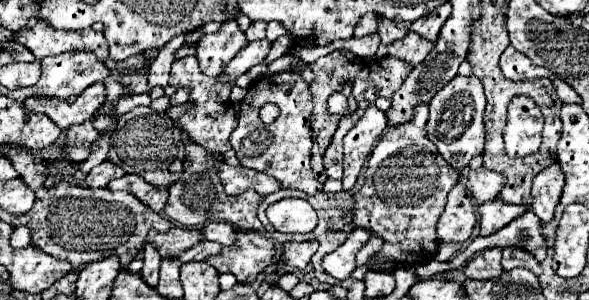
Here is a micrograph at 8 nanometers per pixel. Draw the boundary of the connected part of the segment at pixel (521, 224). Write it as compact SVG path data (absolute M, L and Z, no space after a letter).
M530 211L518 219L514 219L512 223L508 223L504 229L500 229L498 233L492 233L488 237L476 237L458 257L462 257L462 263L472 259L472 255L484 251L484 249L492 249L492 247L522 247L530 253L534 253L534 257L538 261L544 261L546 257L546 247L544 247L544 237L540 233L540 219Z

